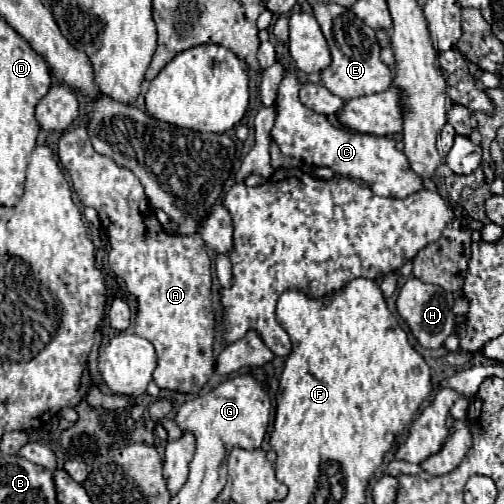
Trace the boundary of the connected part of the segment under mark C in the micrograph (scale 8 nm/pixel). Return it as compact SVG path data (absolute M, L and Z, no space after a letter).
M285 68L283 80L279 84L277 100L275 100L275 126L271 130L271 140L279 146L285 156L303 160L309 166L327 166L337 176L361 180L365 182L377 196L405 198L423 188L421 178L409 168L409 162L403 152L395 148L395 140L391 136L375 136L361 134L343 126L333 124L327 116L313 112L299 100L301 82L295 70Z

